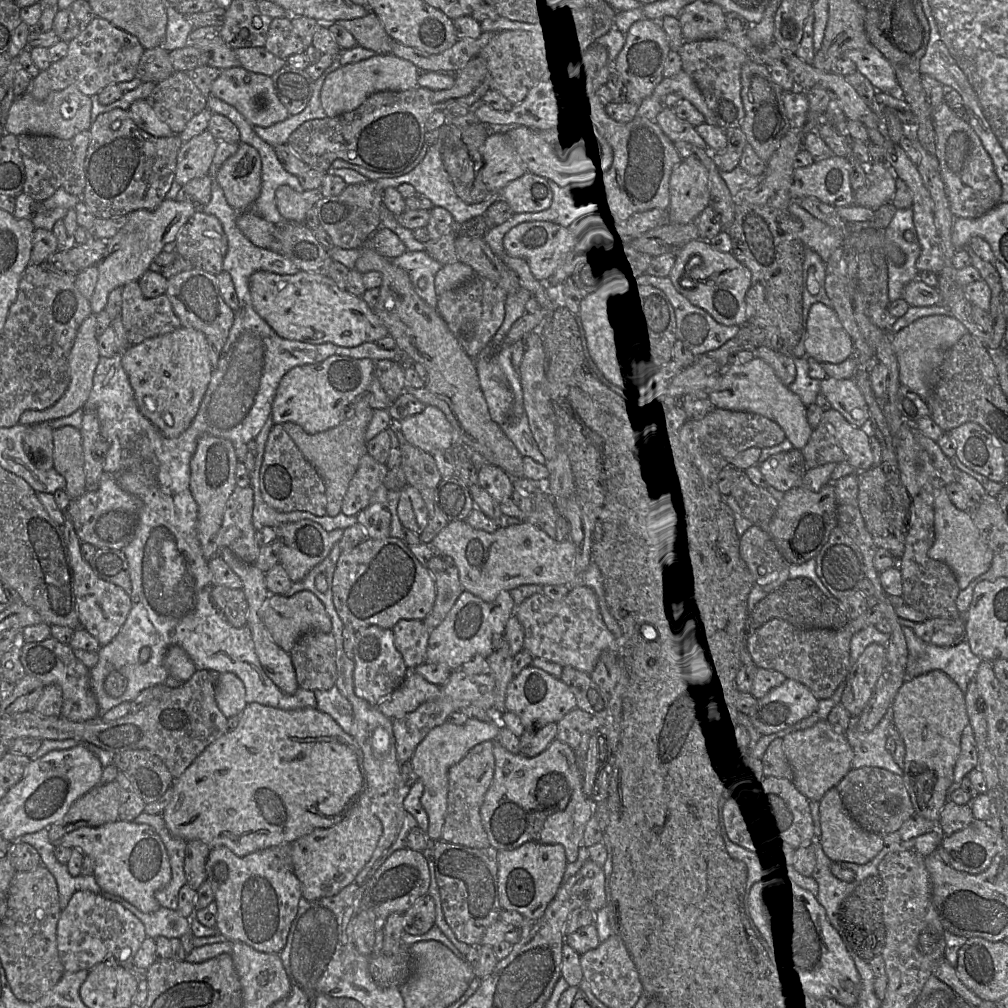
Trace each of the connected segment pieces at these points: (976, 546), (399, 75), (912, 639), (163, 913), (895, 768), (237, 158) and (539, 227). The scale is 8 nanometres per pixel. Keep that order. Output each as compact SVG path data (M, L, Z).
M945 487L935 499L934 515L935 540L928 550L928 557L948 565L955 574L960 591L965 590L974 579L989 570L995 553L980 536L972 514L957 509L948 498Z
M376 54L368 59L339 67L330 73L321 88L321 104L328 117L358 108L371 94L380 91L405 91L418 85L420 70L412 62L391 54Z
M902 627L902 630L909 652L906 680L940 670L965 694L983 661L971 651L967 641L953 647L939 647L921 640L911 628Z
M118 897L120 903L140 919L148 937L165 936L180 939L184 934L191 932L191 917L183 917L177 910L160 907L155 912L144 913L124 898Z
M891 712L886 713L868 733L860 733L856 730L857 720L858 718L850 718L845 732L854 752L852 769L879 767L902 776L903 769L894 761L892 753L886 749L889 734L897 744L904 744L899 732L893 726Z
M240 142L237 152L219 169L217 181L236 213L249 210L259 197L262 184L262 163L256 148Z
M532 221L518 224L504 237L505 252L510 256L527 261L534 277L539 281L548 281L565 259L580 248L583 238L575 227L563 226L548 221Z

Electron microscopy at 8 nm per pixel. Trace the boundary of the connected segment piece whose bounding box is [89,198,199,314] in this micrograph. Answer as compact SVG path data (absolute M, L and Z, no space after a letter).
M164 199L153 210L137 209L127 215L126 224L112 238L106 240L106 250L97 263L98 281L89 299L92 314L105 310L108 296L115 288L122 288L129 282L137 281L150 270L155 257L163 251L166 244L176 240L182 226L199 210L188 201Z

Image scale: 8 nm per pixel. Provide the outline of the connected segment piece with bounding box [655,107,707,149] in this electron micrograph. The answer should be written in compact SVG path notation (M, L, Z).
M663 107L655 122L662 132L674 142L687 142L700 149L707 149L704 140L688 122L678 118L671 108Z

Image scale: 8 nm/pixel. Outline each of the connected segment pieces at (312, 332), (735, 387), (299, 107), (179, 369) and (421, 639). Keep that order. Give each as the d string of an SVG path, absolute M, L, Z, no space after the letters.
M302 270L292 275L257 271L249 279L249 288L255 311L282 338L355 347L388 336L386 326L362 297L341 290L329 276Z
M755 357L743 365L726 367L708 399L717 409L750 412L774 421L782 428L794 449L801 451L810 439L813 429L807 421L806 406L782 384L773 369L759 358Z
M282 67L272 76L273 86L290 115L299 114L307 106L314 89L314 80L306 70Z
M179 329L130 345L121 351L121 364L129 377L140 412L167 438L177 438L197 415L214 372L205 335L195 329Z
M400 620L393 627L395 646L413 670L426 661L430 630L422 620Z

